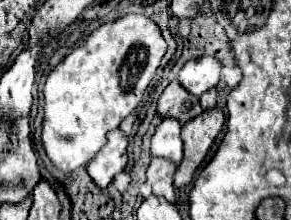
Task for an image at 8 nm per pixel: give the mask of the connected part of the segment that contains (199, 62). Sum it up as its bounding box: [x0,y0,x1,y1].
[177,56,221,96]

